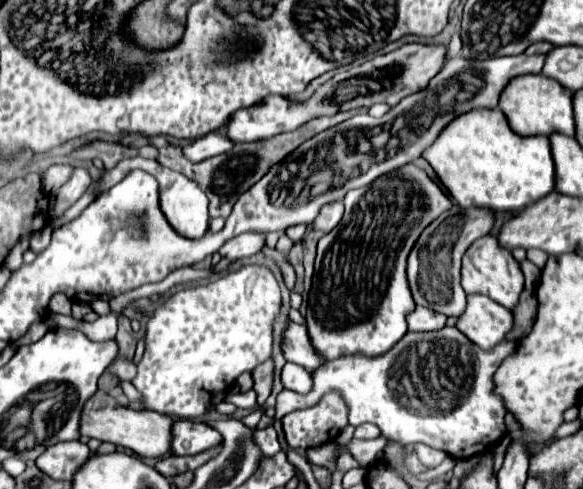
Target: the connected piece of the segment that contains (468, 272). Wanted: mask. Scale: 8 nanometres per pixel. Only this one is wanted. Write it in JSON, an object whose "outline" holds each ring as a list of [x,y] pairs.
{"outline":[[[482,236],[466,250],[466,256],[462,260],[462,288],[468,296],[482,294],[492,298],[500,306],[514,310],[518,306],[520,292],[524,288],[524,276],[520,264],[514,260],[510,252],[506,252],[506,248],[500,248],[494,236]]]}

